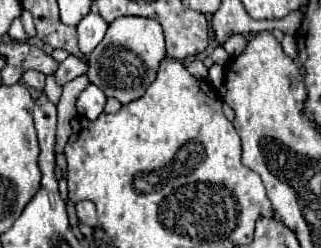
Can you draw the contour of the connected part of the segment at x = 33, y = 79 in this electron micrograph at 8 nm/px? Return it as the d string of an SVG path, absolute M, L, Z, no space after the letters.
M27 70L23 74L23 82L29 86L29 88L35 88L35 90L43 90L45 88L45 74L41 72L35 72L35 70Z

